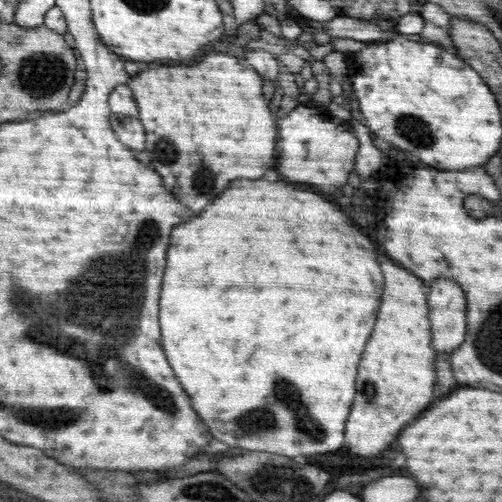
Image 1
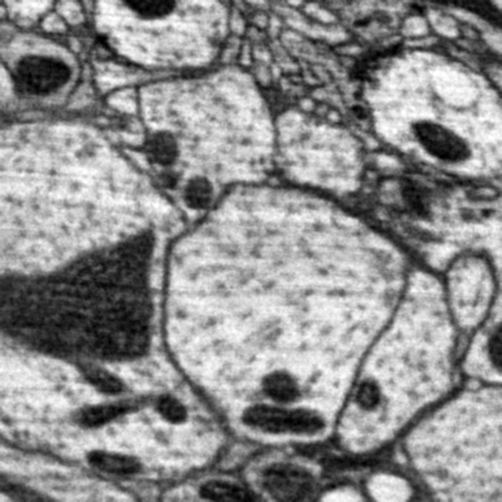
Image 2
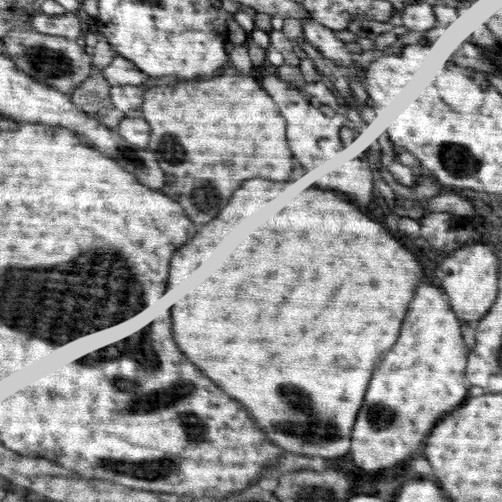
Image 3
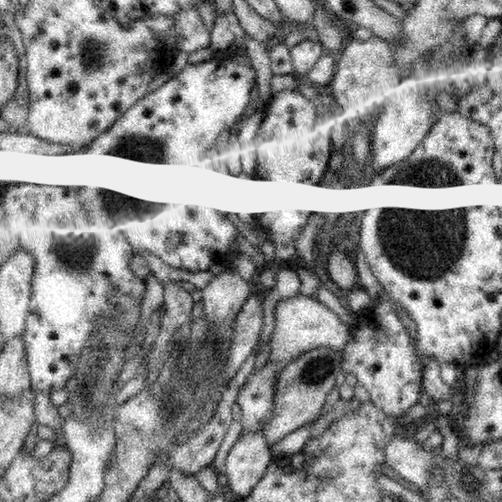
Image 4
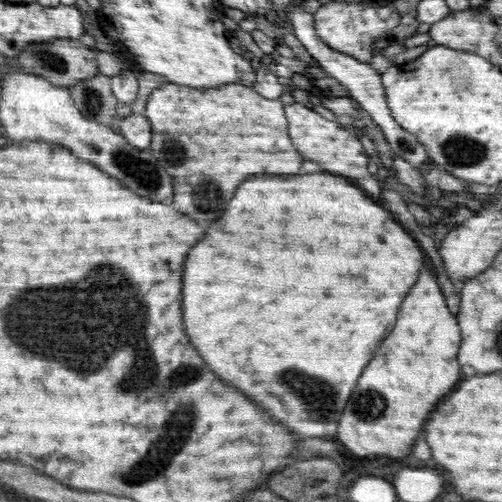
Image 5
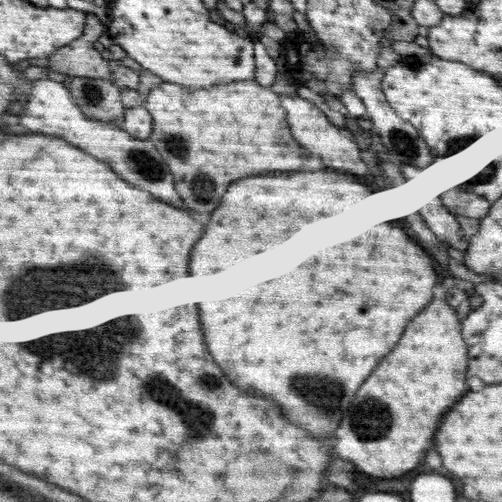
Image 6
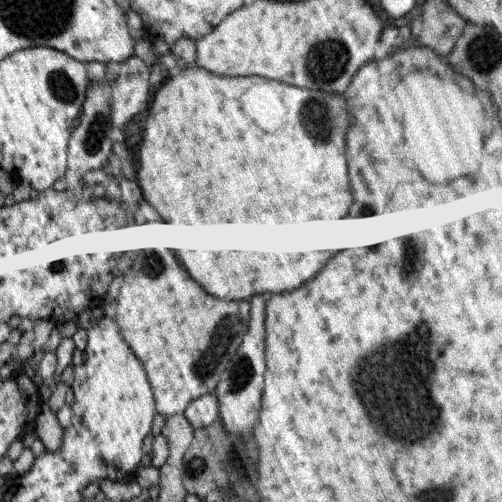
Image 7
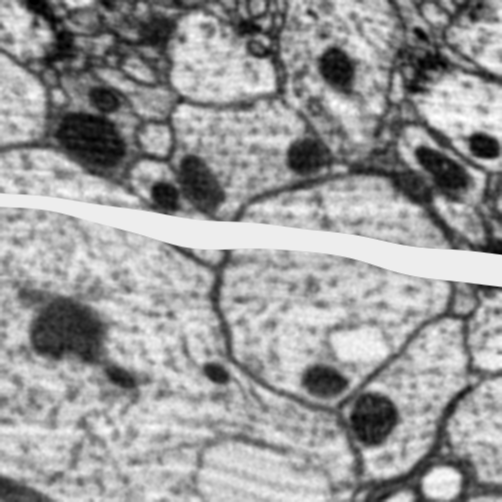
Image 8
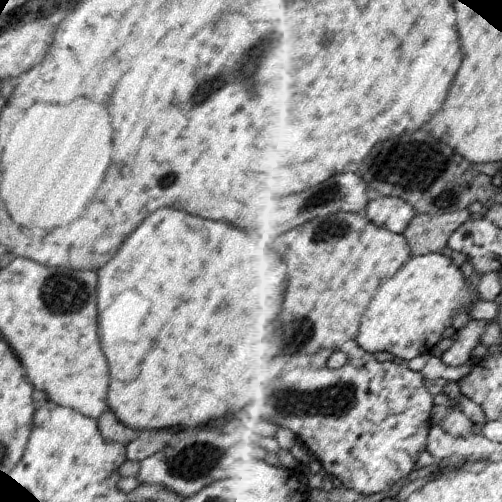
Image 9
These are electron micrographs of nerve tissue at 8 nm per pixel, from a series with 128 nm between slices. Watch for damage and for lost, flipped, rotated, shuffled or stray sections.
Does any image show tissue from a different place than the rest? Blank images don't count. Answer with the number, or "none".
4

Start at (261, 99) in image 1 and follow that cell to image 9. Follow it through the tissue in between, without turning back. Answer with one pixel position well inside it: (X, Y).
(337, 265)

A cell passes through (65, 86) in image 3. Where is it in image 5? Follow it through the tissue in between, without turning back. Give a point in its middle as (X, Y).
(65, 62)

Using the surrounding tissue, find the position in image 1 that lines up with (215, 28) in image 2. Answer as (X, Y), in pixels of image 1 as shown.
(209, 27)

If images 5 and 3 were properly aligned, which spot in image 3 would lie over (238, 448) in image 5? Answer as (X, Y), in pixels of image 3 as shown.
(256, 453)

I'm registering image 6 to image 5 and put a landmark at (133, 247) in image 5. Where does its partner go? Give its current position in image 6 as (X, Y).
(129, 232)

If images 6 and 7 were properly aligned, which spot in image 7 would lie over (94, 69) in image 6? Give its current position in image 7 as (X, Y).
(175, 482)

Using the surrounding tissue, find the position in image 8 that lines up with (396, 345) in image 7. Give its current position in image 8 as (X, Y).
(112, 345)

